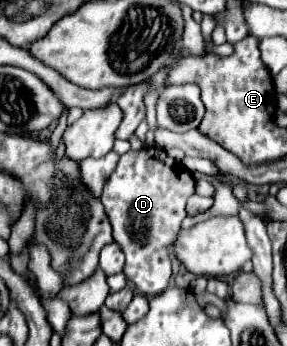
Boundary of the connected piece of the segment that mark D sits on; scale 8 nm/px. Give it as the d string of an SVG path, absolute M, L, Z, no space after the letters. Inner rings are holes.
M148 147L148 149L124 153L120 157L114 173L106 179L106 185L104 185L100 199L102 199L102 205L106 209L108 219L112 223L112 229L114 229L112 237L122 247L122 253L126 255L124 275L136 287L136 291L140 295L154 297L168 287L168 281L172 275L168 247L176 241L178 227L180 227L182 219L186 217L184 207L186 207L186 201L190 195L194 195L192 173L180 161L172 159L164 149L158 149L158 147Z

